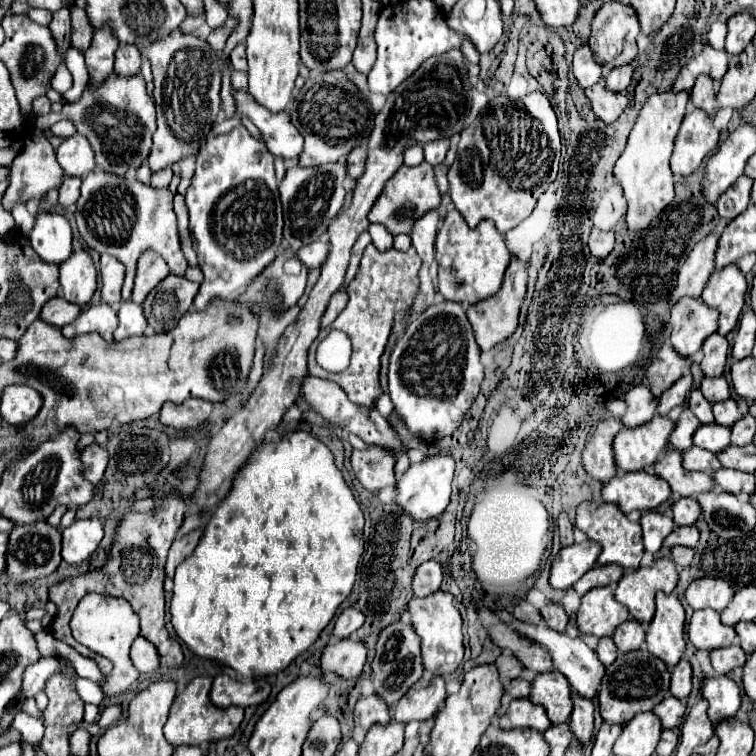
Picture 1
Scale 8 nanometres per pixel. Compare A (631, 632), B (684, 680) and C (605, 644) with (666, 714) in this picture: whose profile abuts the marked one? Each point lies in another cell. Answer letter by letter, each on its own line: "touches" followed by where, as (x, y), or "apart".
A: apart
B: touches (676, 697)
C: apart

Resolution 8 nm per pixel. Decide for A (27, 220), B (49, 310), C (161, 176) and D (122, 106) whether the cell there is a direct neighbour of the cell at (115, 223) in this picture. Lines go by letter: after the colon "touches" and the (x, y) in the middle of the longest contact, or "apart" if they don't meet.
A: apart
B: apart
C: touches (157, 187)
D: touches (111, 172)

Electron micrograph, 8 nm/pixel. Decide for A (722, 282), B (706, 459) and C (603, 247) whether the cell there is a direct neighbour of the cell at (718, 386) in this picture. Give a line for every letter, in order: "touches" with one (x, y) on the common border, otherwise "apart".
A: apart
B: apart
C: apart

